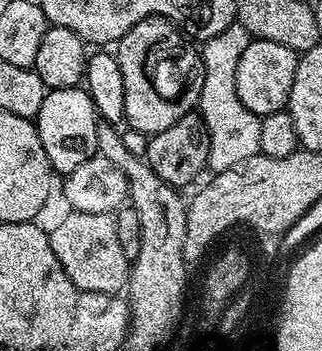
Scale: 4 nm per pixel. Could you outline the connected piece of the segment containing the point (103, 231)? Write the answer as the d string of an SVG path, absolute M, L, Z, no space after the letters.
M67 212L67 215L56 224L50 227L49 237L53 256L57 256L61 268L69 280L85 292L99 292L118 295L126 287L129 281L129 260L125 252L121 252L121 240L117 240L117 224L115 223L115 214L102 214L101 212Z

